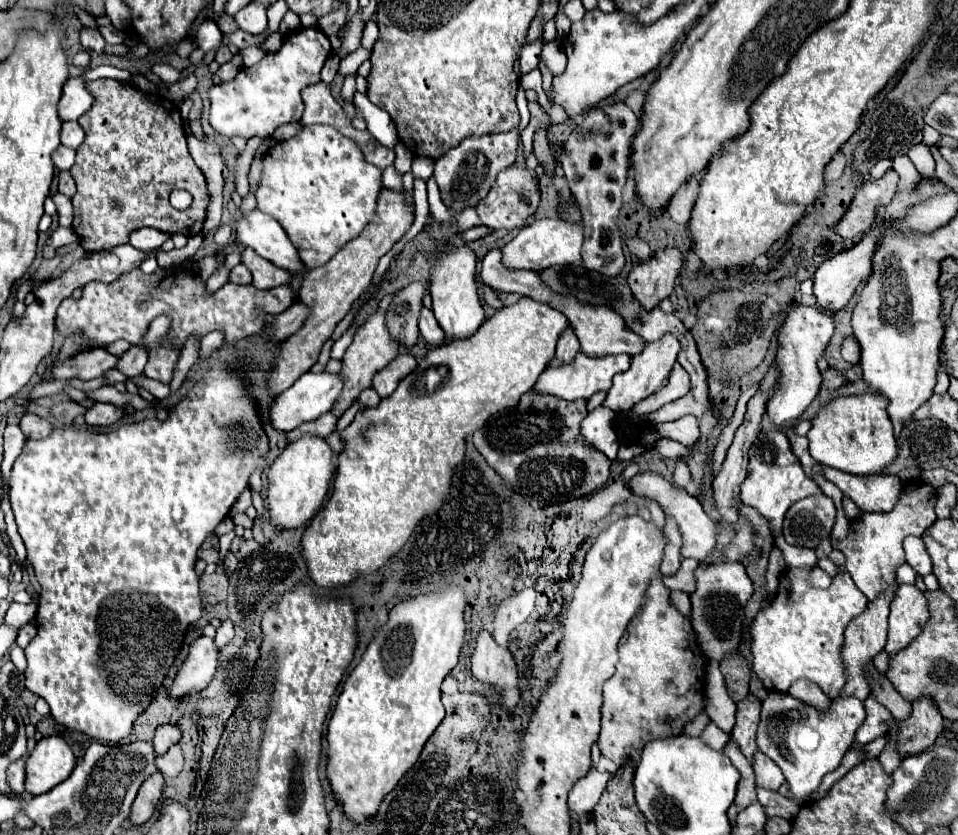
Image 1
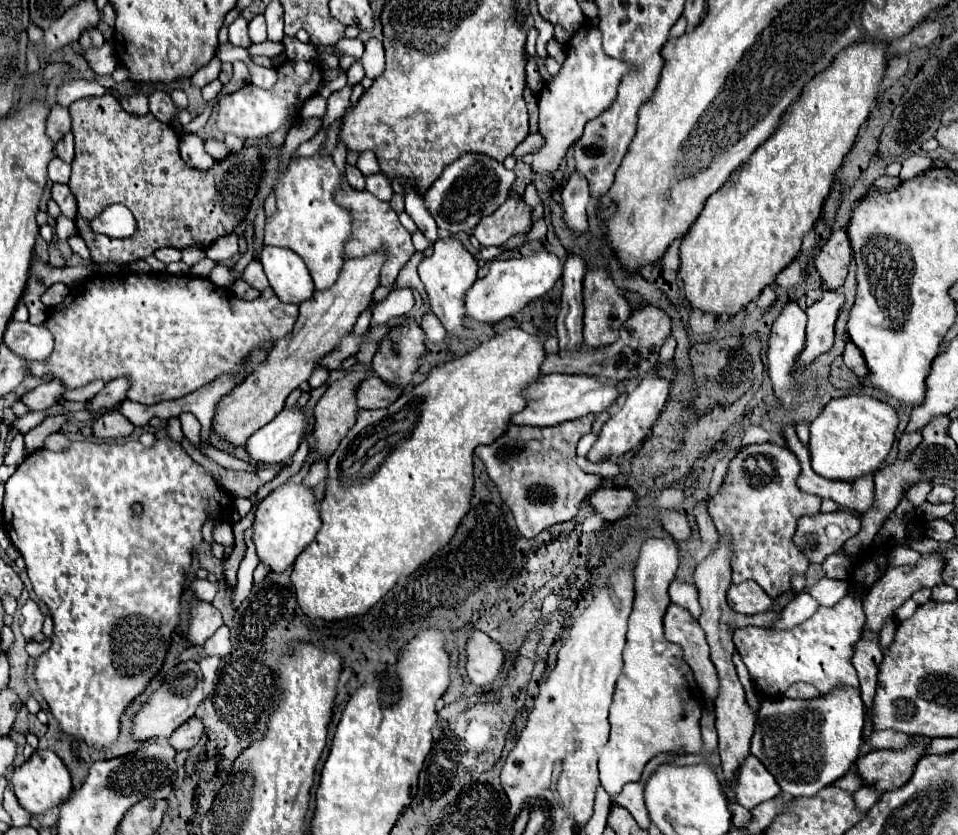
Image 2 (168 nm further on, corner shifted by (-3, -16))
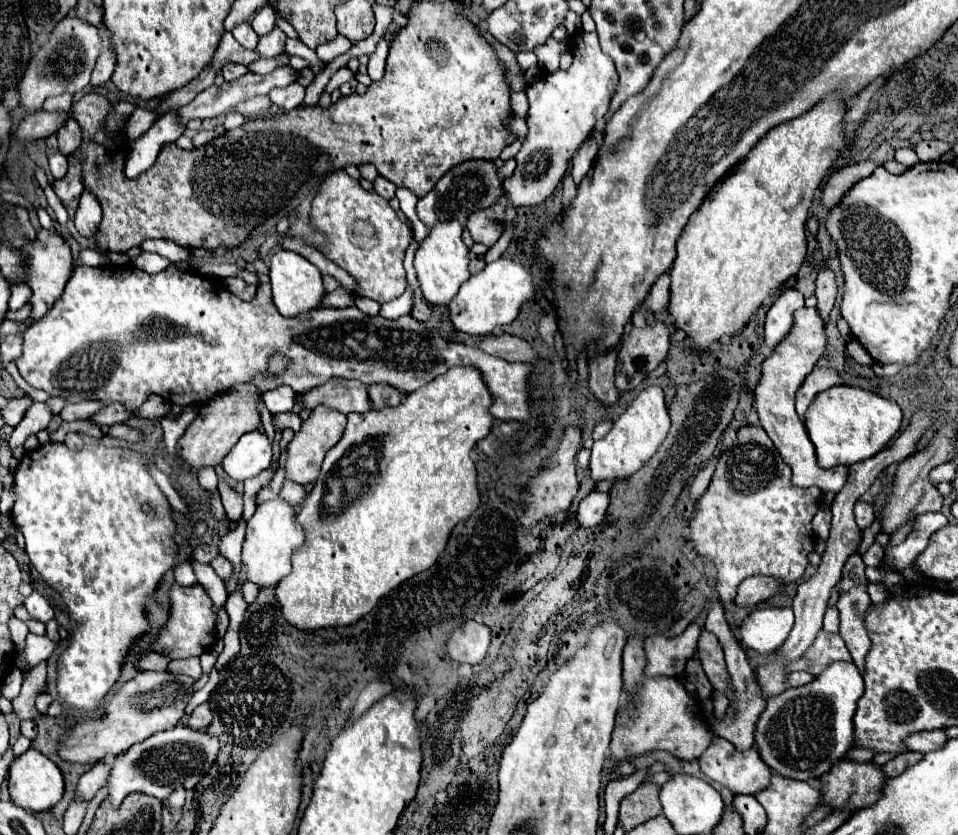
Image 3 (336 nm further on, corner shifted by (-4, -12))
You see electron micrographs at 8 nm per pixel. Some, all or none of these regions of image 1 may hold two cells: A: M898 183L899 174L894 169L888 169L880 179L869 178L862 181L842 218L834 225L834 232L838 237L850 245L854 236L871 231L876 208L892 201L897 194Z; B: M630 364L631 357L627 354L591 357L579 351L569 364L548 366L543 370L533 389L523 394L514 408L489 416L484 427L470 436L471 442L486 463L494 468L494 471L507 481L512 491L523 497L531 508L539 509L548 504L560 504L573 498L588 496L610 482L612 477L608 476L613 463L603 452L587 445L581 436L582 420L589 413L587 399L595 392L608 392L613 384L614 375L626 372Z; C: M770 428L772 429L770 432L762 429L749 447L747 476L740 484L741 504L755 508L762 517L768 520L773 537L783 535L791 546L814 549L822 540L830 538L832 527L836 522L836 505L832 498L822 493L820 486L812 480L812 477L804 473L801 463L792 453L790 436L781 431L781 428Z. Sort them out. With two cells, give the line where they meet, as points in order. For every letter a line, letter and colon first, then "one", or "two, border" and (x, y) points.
A: one
B: two, border (532, 390), (568, 400), (579, 397), (586, 399)
C: two, border (821, 493), (798, 499), (785, 512), (782, 518), (783, 534)

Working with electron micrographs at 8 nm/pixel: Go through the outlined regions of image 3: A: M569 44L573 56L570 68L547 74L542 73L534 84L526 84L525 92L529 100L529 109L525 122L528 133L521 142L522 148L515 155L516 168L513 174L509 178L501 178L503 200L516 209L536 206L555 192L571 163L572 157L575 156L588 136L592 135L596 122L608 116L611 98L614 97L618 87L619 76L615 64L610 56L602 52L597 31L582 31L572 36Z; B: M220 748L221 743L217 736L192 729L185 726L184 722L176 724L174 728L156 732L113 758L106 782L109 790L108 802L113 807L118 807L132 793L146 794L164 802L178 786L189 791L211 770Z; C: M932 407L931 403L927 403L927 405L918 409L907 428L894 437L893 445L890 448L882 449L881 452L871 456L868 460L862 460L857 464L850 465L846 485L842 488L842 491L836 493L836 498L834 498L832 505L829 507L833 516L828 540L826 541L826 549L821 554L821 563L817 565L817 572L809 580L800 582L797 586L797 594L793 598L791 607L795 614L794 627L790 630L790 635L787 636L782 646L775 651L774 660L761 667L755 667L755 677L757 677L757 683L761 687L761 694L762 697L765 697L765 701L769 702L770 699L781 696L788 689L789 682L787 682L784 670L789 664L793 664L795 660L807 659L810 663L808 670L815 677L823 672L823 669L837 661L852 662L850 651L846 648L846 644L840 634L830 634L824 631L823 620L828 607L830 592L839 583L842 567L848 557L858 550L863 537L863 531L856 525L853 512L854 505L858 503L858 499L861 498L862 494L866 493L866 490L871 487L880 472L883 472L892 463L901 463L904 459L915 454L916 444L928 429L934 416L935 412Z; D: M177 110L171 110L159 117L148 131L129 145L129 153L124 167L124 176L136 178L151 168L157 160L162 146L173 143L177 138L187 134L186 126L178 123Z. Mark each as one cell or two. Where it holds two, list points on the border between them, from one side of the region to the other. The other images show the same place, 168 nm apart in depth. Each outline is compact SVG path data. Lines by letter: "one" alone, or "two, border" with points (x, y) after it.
A: one
B: one
C: two, border (822, 629), (815, 635), (815, 638), (803, 654), (803, 658)
D: one

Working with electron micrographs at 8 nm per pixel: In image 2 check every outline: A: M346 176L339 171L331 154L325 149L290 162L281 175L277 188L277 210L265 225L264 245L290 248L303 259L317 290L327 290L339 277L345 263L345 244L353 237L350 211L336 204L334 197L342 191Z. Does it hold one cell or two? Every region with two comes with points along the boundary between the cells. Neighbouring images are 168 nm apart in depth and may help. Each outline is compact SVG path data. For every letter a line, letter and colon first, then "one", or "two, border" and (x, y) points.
A: one

